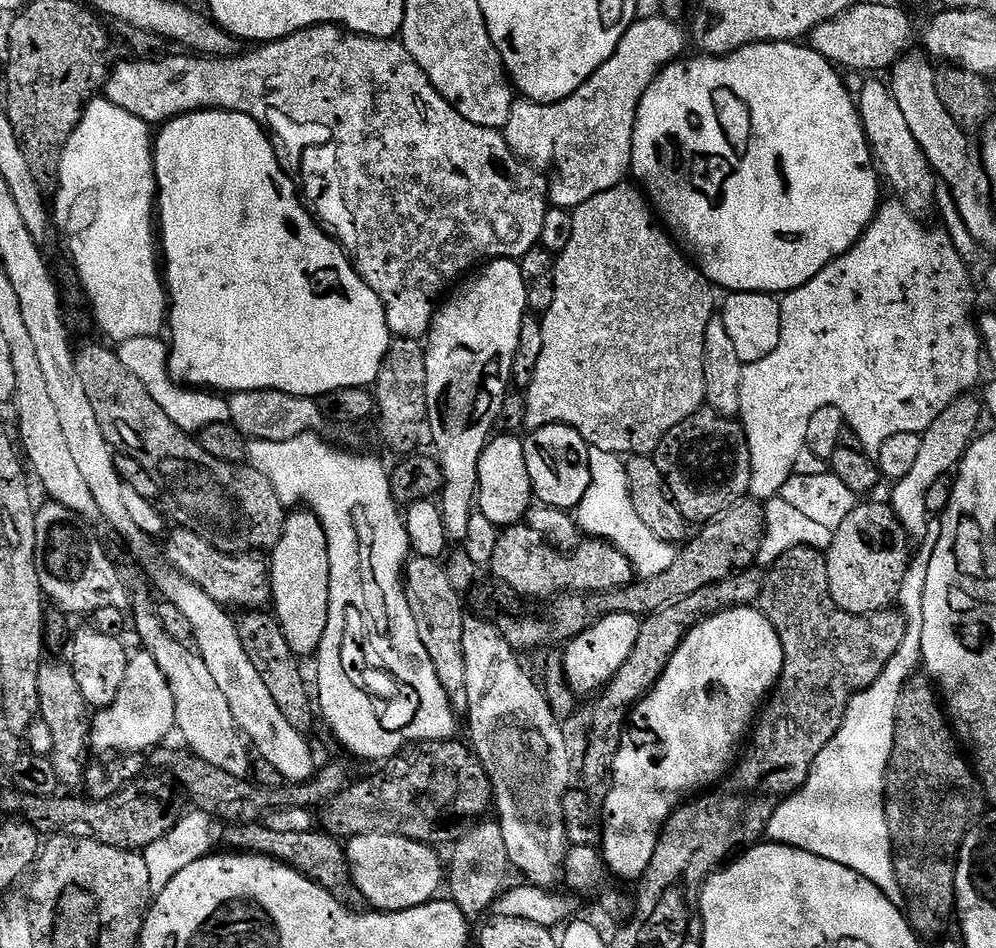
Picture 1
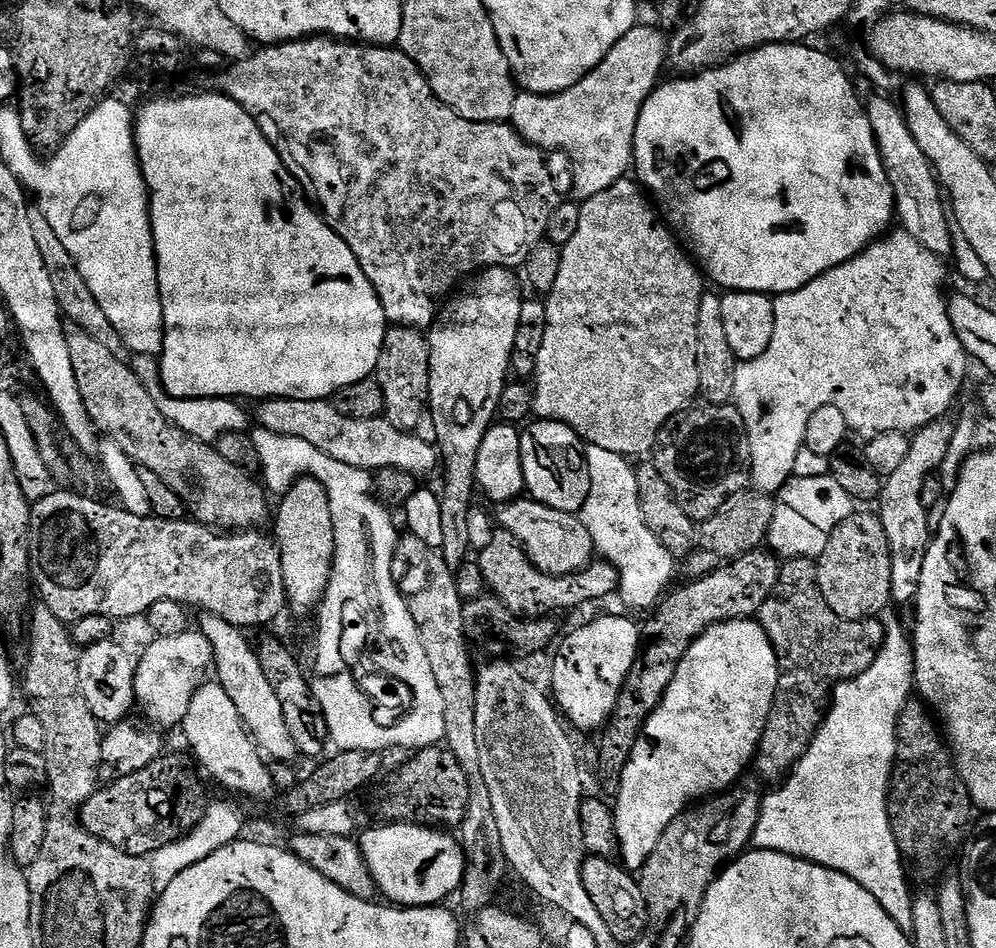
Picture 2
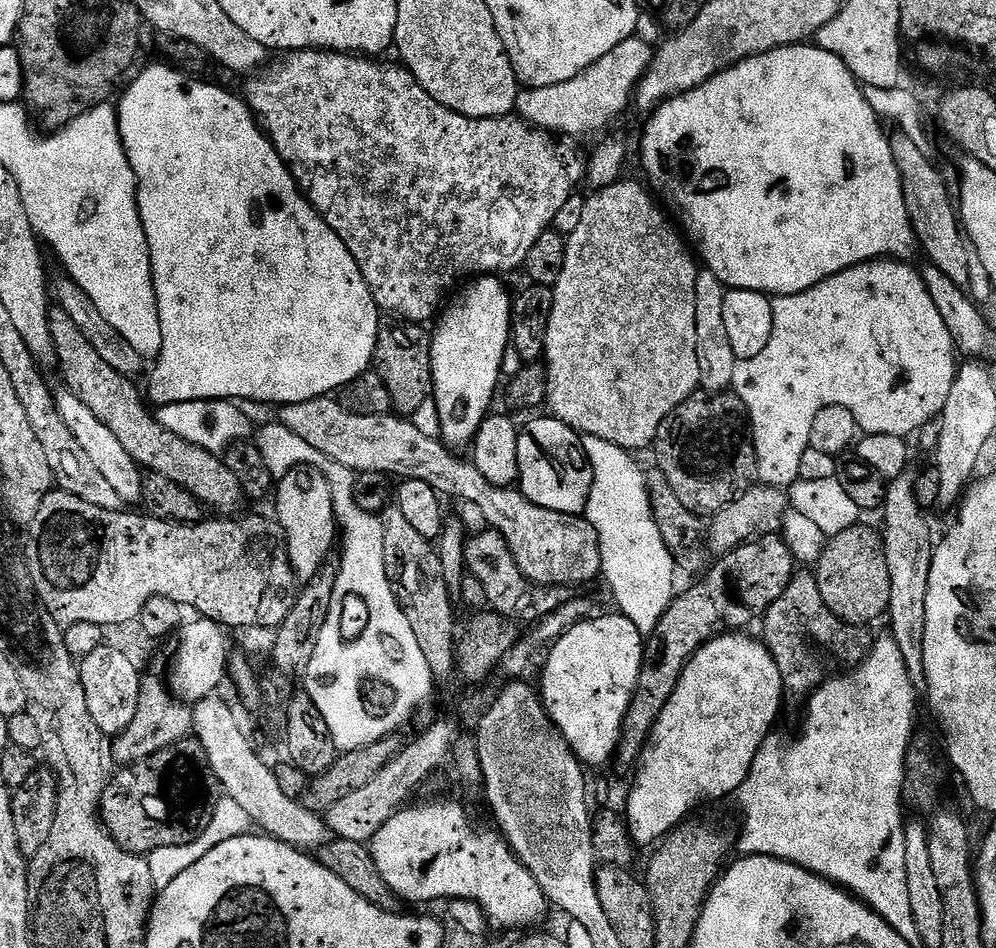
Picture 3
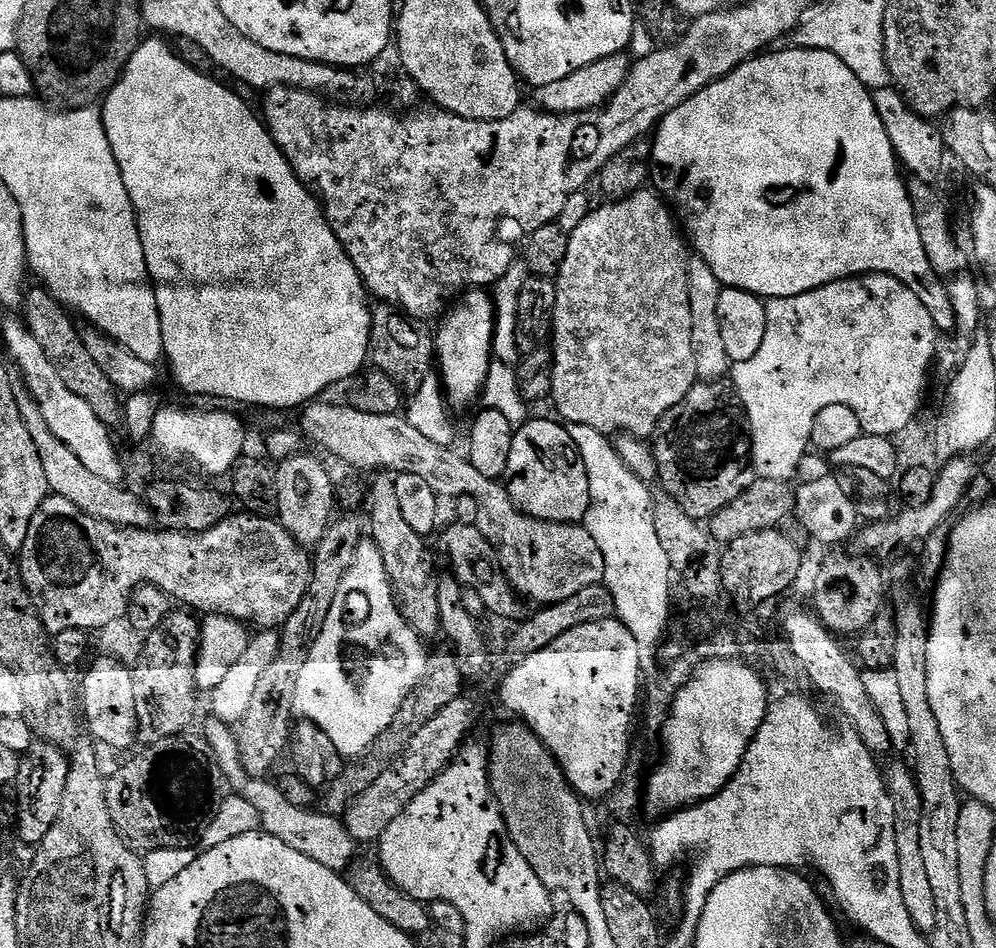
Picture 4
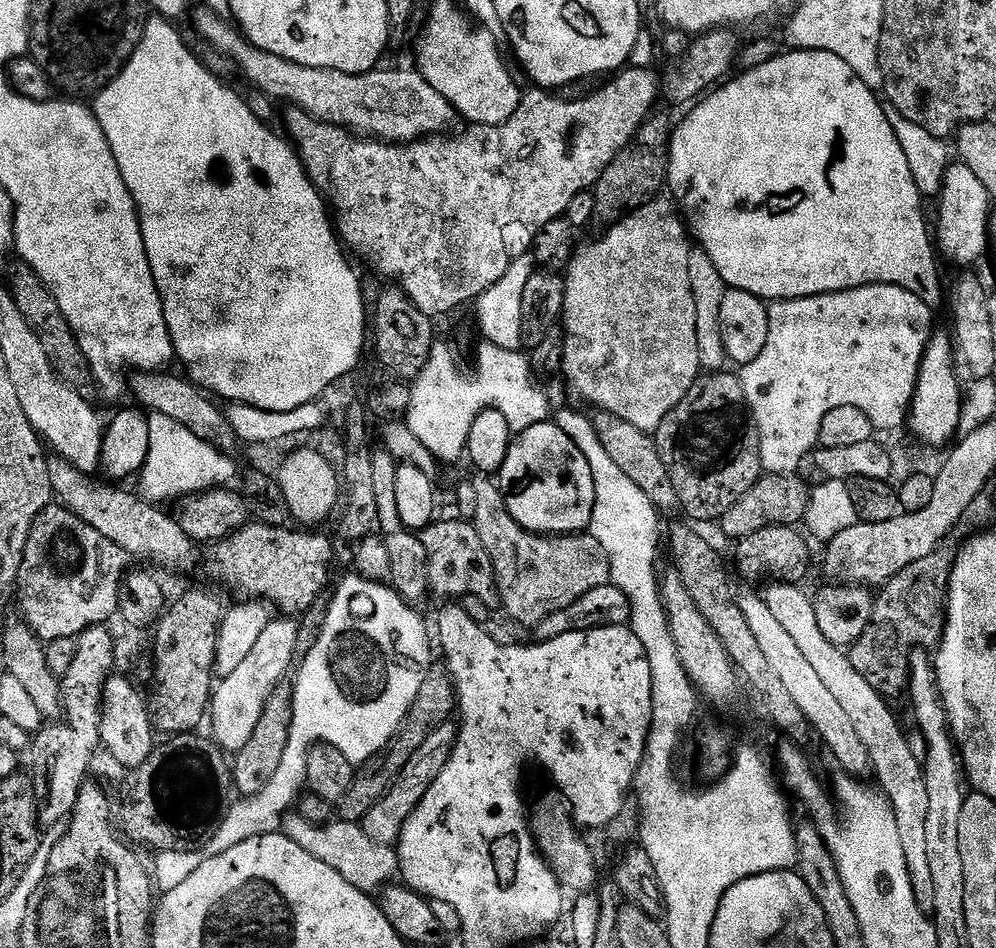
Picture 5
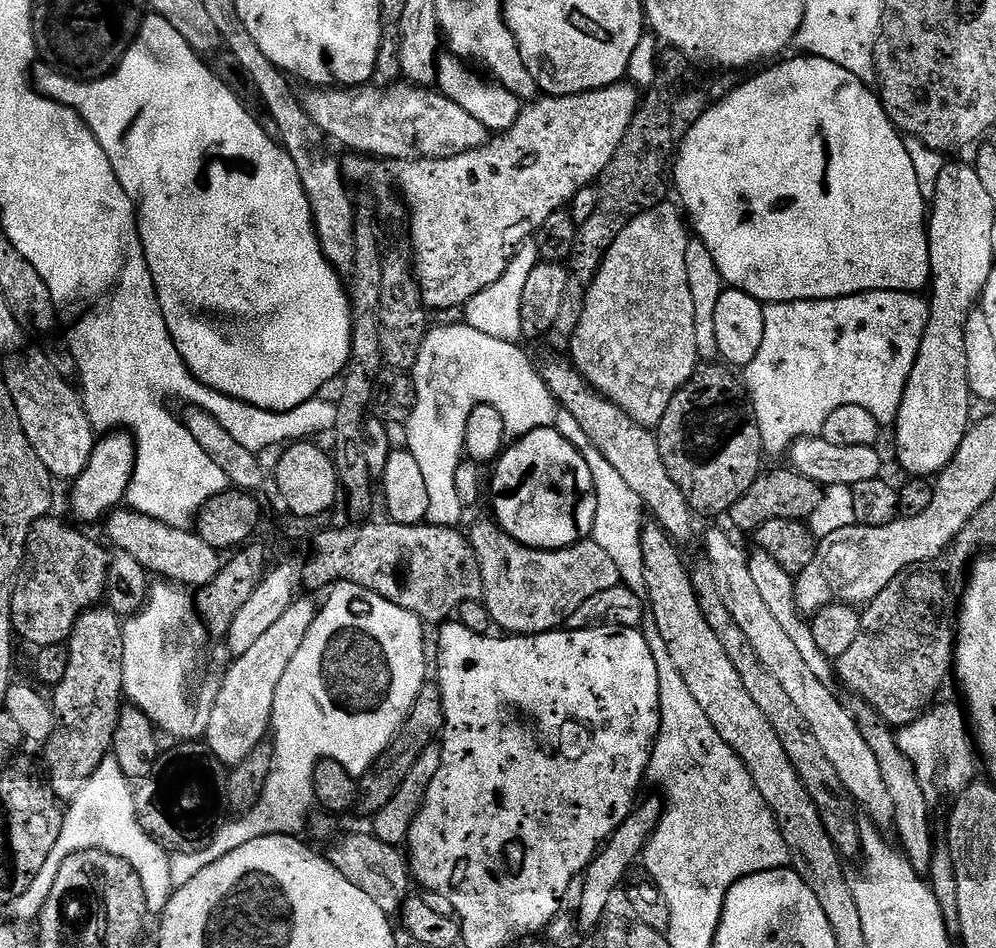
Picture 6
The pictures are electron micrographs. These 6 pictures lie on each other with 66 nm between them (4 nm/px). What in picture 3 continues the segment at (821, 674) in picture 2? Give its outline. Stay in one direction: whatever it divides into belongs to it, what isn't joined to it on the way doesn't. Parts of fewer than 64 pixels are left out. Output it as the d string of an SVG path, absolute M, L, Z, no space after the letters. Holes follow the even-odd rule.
M800 570L793 576L792 581L786 590L782 590L782 598L778 598L778 602L774 602L768 607L767 612L762 617L762 625L764 624L764 636L762 635L762 643L768 652L774 658L774 662L778 666L778 670L784 679L784 687L789 693L792 692L801 698L807 697L816 691L822 683L822 675L820 676L820 668L816 665L816 656L812 653L811 644L816 643L818 647L825 648L832 656L837 656L844 664L852 664L848 666L859 666L863 664L868 655L872 653L873 633L868 633L869 629L864 626L847 624L846 621L840 620L826 606L826 602L822 602L822 594L816 585L816 577L811 571Z

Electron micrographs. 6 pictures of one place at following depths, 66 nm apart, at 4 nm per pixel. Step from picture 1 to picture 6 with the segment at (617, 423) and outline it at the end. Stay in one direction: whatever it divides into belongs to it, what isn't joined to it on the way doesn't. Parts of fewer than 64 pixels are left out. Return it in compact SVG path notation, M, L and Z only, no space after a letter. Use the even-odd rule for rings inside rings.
M665 202L646 209L629 222L626 230L618 234L618 238L614 238L610 250L604 255L600 269L596 271L594 282L584 296L582 318L578 318L578 326L574 330L570 345L570 359L576 365L576 369L586 377L589 384L598 389L606 399L613 400L619 408L626 410L626 414L630 414L634 422L638 422L643 428L651 429L655 429L656 425L662 422L662 414L666 414L666 406L670 406L674 394L696 372L700 360L698 342L694 335L694 297L690 295L690 281L686 279L686 246L690 239L690 228L681 209L675 203L673 204Z

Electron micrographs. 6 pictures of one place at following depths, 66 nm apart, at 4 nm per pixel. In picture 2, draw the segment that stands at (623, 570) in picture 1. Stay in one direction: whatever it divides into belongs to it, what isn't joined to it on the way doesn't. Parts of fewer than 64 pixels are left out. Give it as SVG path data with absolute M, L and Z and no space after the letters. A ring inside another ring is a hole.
M503 530L496 531L494 538L490 538L488 545L479 549L478 563L482 570L482 578L487 591L491 595L497 596L515 616L521 618L544 618L549 614L556 614L552 612L564 612L567 608L580 608L583 604L590 603L591 600L604 600L607 596L615 597L620 586L618 570L603 558L593 559L592 563L587 564L580 572L566 574L565 576L551 576L545 572L539 572L532 565L530 558L520 547L519 542L511 534Z

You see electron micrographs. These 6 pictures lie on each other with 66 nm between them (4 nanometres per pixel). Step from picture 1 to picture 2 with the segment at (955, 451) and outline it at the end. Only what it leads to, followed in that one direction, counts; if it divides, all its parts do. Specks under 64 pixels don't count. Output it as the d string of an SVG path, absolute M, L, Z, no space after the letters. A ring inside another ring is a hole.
M941 418L919 429L911 437L912 445L910 454L906 454L906 462L902 462L894 474L886 477L880 490L878 515L892 551L892 599L897 605L911 605L916 599L922 578L922 562L926 562L928 546L933 538L927 525L929 508L922 506L922 485L926 483L926 478L939 473L955 428L956 424L951 419Z

